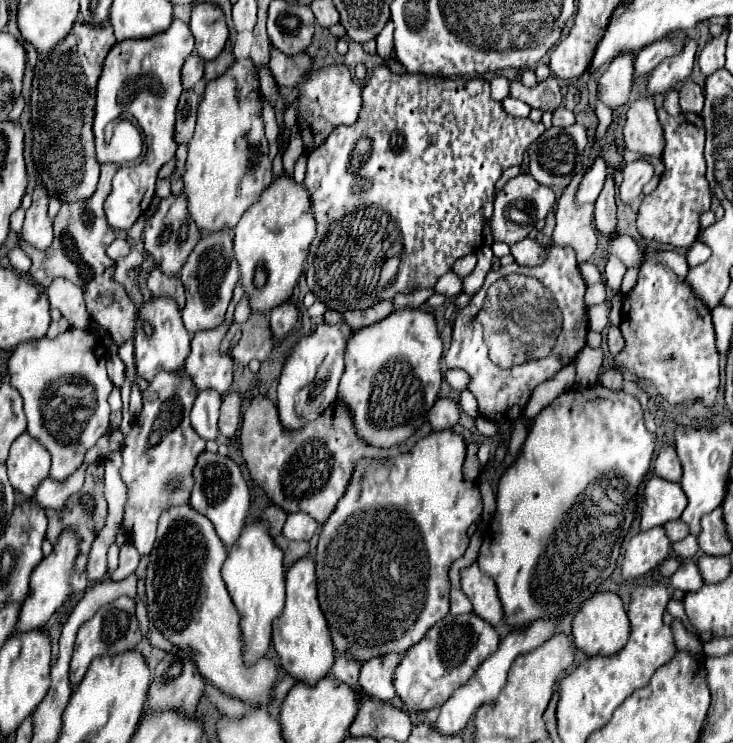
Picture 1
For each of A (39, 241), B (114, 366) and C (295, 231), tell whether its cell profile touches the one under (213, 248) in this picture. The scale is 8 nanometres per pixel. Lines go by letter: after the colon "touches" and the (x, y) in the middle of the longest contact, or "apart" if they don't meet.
A: apart
B: apart
C: touches (235, 257)

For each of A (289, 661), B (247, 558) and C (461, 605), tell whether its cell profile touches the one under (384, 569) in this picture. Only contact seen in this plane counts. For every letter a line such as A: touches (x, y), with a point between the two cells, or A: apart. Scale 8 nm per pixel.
A: touches (320, 605)
B: apart
C: touches (449, 600)

